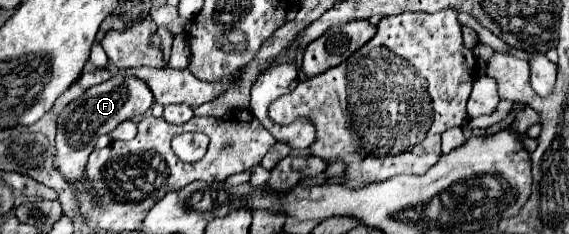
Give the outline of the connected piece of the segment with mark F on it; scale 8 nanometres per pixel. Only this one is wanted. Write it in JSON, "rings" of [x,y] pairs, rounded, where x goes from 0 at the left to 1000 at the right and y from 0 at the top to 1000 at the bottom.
{"rings":[[[200,325],[200,342],[172,359],[165,376],[155,376],[141,419],[127,427],[102,496],[102,564],[98,564],[98,718],[102,735],[123,769],[123,778],[151,778],[151,692],[158,650],[165,641],[169,598],[179,573],[197,564],[211,521],[228,513],[236,496],[253,487],[271,436],[271,410],[264,385],[257,385],[257,359],[236,333],[211,333]]]}

